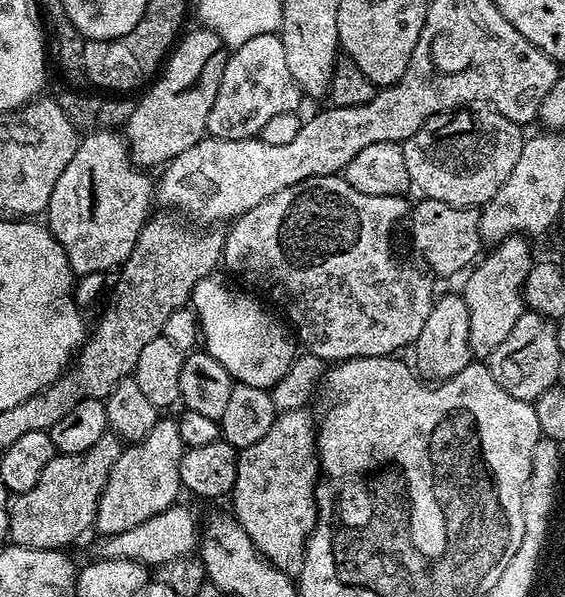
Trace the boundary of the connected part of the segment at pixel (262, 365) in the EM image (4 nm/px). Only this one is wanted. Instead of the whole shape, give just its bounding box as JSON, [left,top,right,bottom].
[191,276,299,391]

